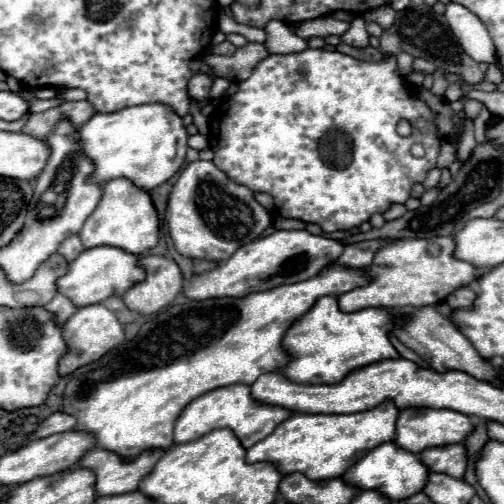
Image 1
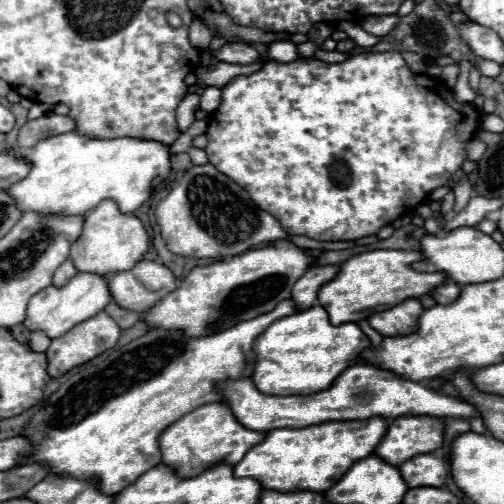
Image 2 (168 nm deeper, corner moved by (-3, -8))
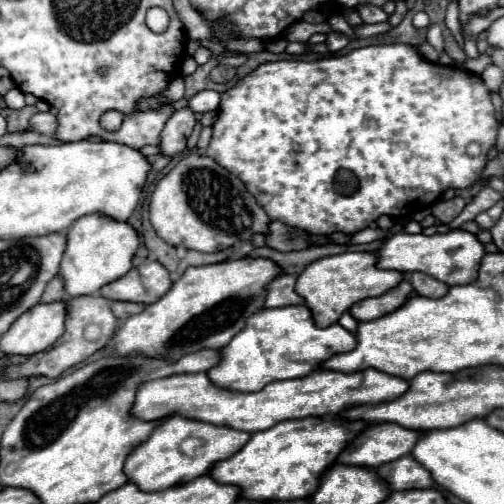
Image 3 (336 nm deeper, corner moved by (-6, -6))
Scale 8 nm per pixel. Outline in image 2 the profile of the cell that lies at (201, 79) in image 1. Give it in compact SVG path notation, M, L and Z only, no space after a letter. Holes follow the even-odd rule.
M187 94L181 100L181 104L177 108L177 128L179 128L179 132L185 132L193 124L197 108L199 108L199 96L197 94Z

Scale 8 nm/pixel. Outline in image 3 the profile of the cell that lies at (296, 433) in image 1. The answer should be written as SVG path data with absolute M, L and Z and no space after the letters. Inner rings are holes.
M332 416L280 422L270 430L252 434L250 442L232 458L218 462L210 470L210 476L220 484L240 486L242 498L250 500L308 498L318 490L318 478L336 464L338 454L358 430L366 430L366 422L358 422L358 426L342 426L342 422L334 422Z

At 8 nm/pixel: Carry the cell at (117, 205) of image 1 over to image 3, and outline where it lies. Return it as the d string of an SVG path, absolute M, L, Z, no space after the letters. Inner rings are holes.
M88 214L78 218L68 230L68 246L60 264L60 276L64 278L66 292L74 296L96 294L106 282L122 278L132 268L132 258L140 246L138 232L128 222L114 222L106 214Z

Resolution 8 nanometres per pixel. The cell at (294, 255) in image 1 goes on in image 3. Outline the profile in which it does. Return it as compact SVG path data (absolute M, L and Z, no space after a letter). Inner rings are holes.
M246 256L220 264L190 266L158 302L124 322L114 334L112 354L132 356L142 352L146 356L178 360L188 352L226 346L230 338L246 326L246 318L264 308L268 294L266 286L278 276L282 276L282 268L270 258Z

